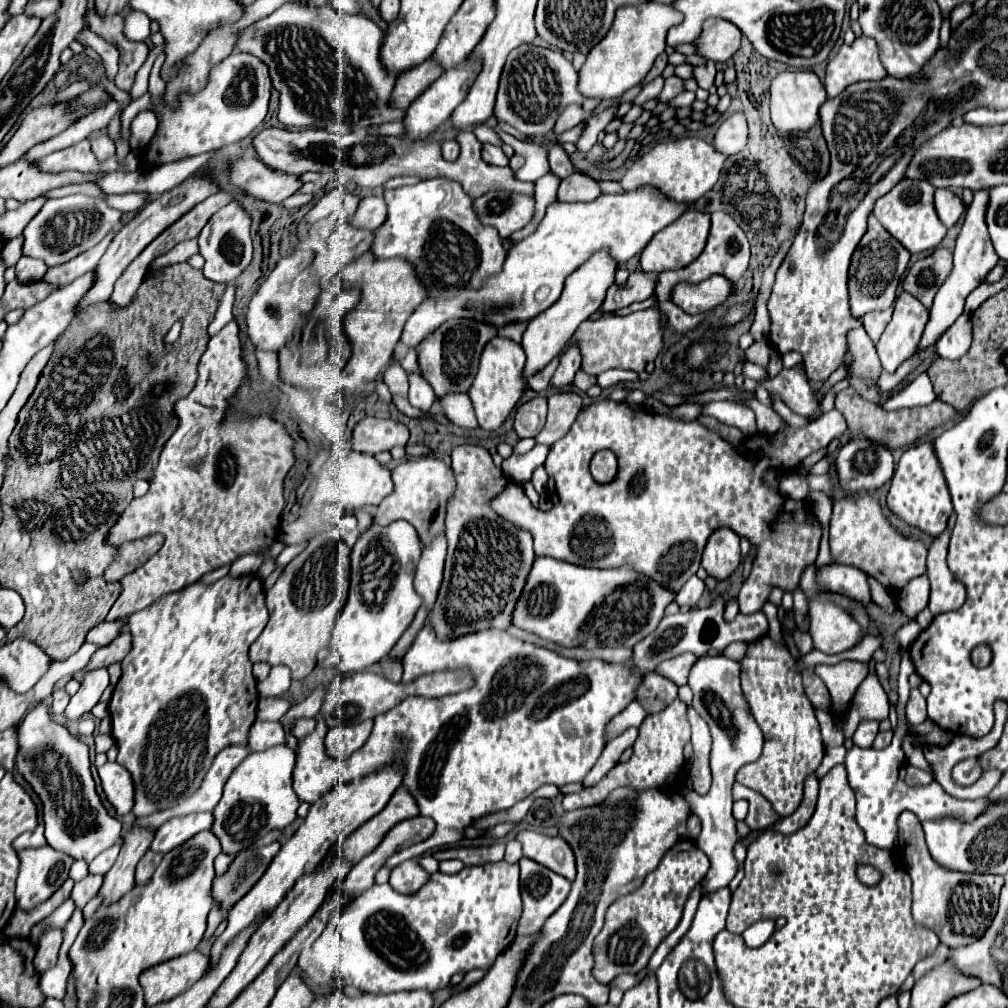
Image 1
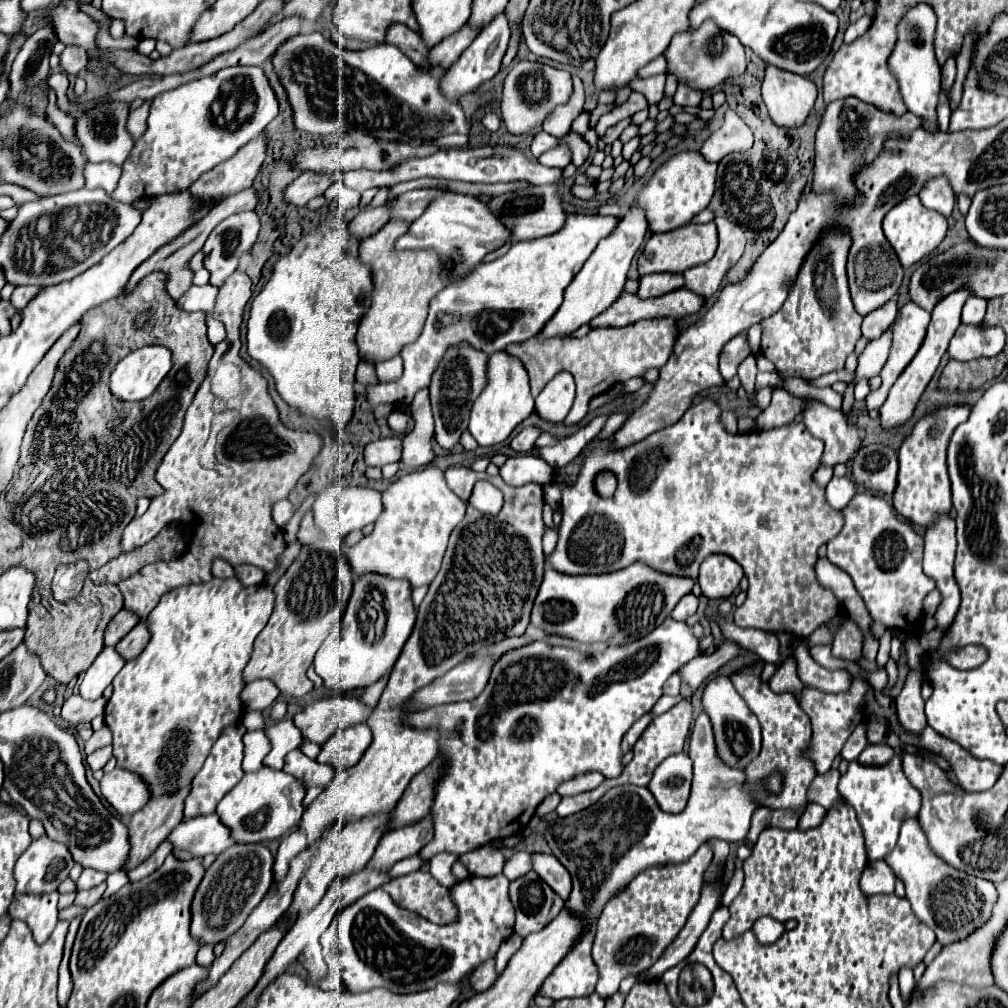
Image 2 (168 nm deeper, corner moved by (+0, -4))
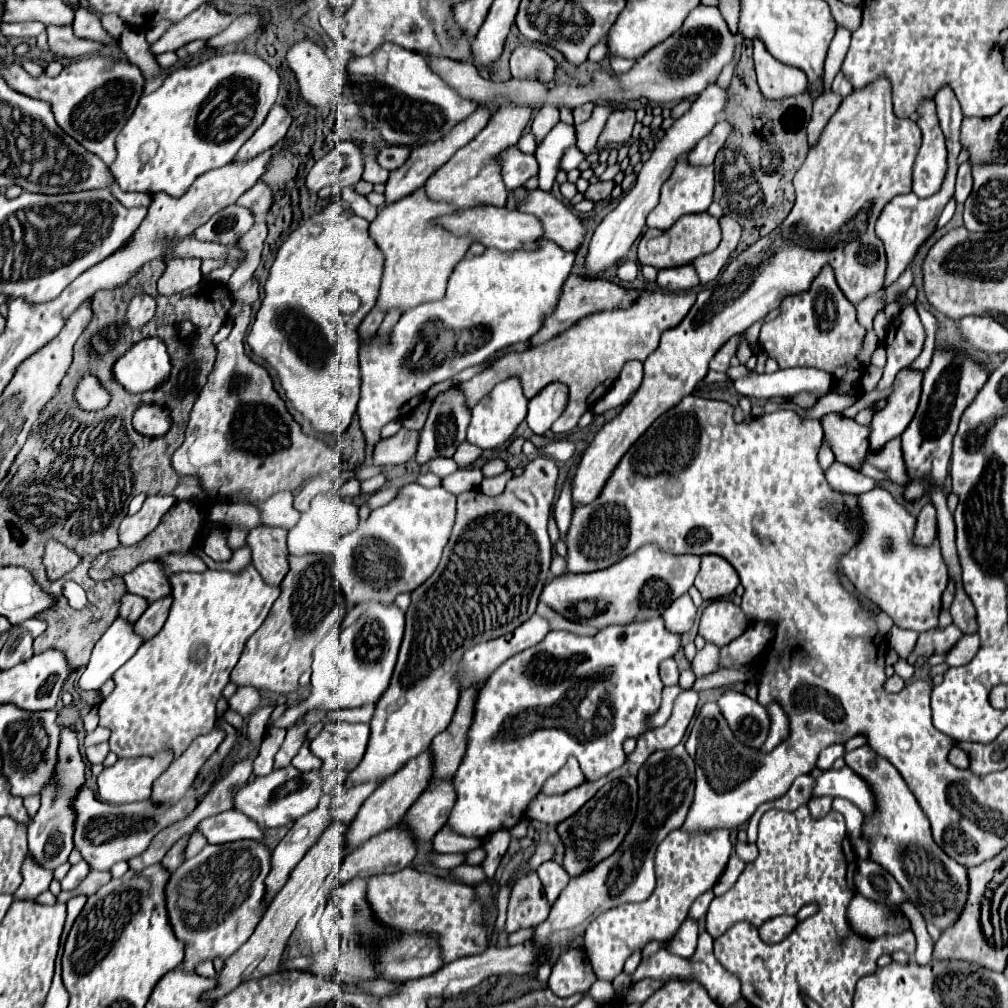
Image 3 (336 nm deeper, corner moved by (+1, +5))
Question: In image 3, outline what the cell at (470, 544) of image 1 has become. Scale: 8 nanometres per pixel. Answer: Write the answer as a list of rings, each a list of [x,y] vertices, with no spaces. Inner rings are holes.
[[[536,457],[526,465],[520,477],[512,477],[498,497],[486,497],[482,491],[472,489],[458,495],[456,523],[452,537],[444,547],[442,561],[424,585],[412,591],[412,601],[406,611],[406,631],[400,647],[400,657],[390,681],[390,689],[376,703],[370,721],[370,741],[364,761],[350,771],[344,787],[352,787],[372,779],[386,779],[404,767],[406,761],[418,757],[430,747],[432,739],[442,733],[454,715],[460,697],[460,681],[456,677],[464,651],[472,645],[502,637],[514,631],[528,617],[534,615],[544,583],[550,571],[550,537],[548,515],[558,481],[558,465],[550,457]]]

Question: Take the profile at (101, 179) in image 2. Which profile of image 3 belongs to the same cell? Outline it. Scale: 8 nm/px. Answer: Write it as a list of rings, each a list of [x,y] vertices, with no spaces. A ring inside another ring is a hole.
[[[116,183],[112,185],[112,195],[126,208],[139,206],[148,208],[151,203],[151,197],[149,195],[136,192],[123,192],[121,189],[118,189]]]

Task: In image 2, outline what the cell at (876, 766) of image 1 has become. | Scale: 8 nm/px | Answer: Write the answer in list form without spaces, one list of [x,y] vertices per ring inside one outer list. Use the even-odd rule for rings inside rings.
[[[893,756],[881,766],[865,766],[857,760],[849,762],[847,772],[839,780],[839,794],[849,800],[849,804],[857,812],[857,820],[861,822],[865,836],[869,862],[883,860],[895,848],[901,824],[907,818],[915,818],[921,808],[921,792],[913,788],[905,778],[899,756]]]

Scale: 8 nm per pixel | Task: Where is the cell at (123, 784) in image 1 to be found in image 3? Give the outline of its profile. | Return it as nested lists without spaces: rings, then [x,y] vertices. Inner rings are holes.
[[[162,749],[154,757],[118,759],[98,775],[98,797],[106,803],[144,801],[152,793],[152,783],[168,769],[174,753]]]

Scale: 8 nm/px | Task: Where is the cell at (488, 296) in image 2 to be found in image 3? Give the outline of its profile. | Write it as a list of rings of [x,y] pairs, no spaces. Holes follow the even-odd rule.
[[[540,241],[536,251],[498,251],[486,249],[482,255],[464,257],[452,271],[448,279],[448,289],[442,301],[422,303],[418,307],[406,309],[400,321],[390,331],[390,343],[378,347],[378,333],[372,335],[368,343],[360,343],[360,371],[362,371],[362,397],[358,403],[360,429],[366,439],[366,461],[354,471],[346,473],[348,479],[356,479],[356,473],[372,463],[372,449],[380,441],[380,429],[396,419],[402,419],[422,403],[426,391],[466,367],[474,367],[490,359],[496,351],[502,351],[510,345],[528,341],[542,325],[544,317],[552,313],[560,297],[562,283],[570,275],[574,265],[574,253],[564,253],[556,243]],[[430,327],[430,333],[428,333]],[[436,329],[436,331],[434,331]],[[422,343],[422,353],[418,351]]]

